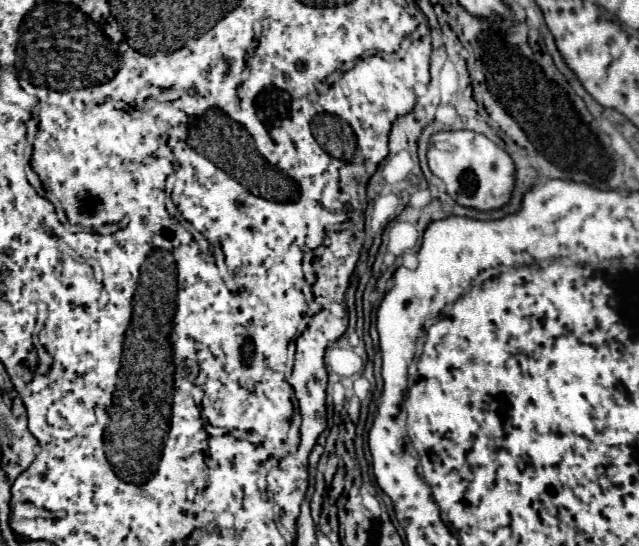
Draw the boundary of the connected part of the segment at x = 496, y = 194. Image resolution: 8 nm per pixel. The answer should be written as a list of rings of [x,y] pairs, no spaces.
[[[470,130],[440,132],[432,136],[432,146],[428,150],[430,170],[446,184],[448,194],[460,204],[480,212],[504,208],[514,190],[516,166],[506,150],[488,140],[484,134]]]

